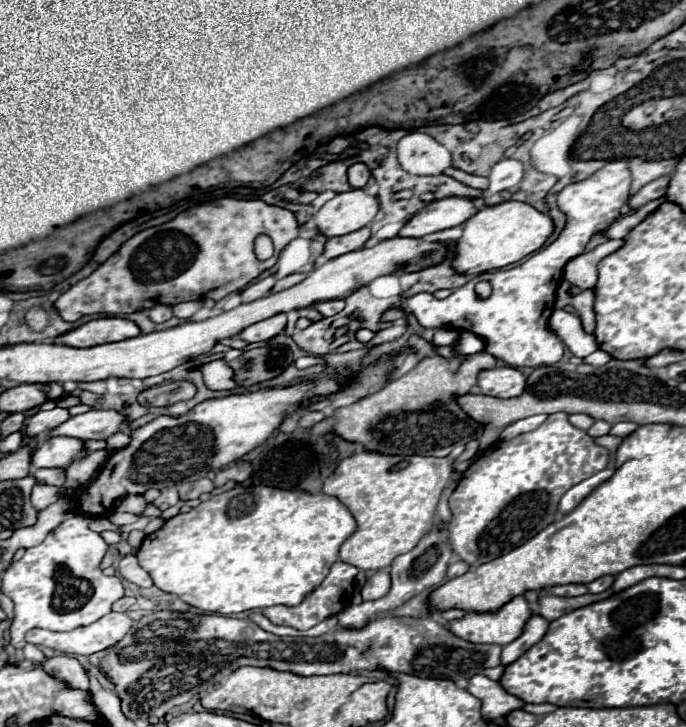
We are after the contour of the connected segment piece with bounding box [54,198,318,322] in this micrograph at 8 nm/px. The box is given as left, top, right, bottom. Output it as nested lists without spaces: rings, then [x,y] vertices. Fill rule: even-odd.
[[[228,200],[222,206],[202,204],[192,208],[190,212],[182,212],[176,218],[172,218],[166,224],[142,230],[134,234],[130,240],[126,240],[116,254],[112,254],[104,264],[100,264],[88,278],[74,284],[68,292],[64,292],[56,300],[56,310],[60,316],[68,322],[76,322],[82,316],[120,316],[130,314],[136,310],[148,310],[154,304],[174,304],[182,300],[192,298],[214,298],[222,300],[230,292],[242,290],[246,284],[250,284],[254,278],[258,278],[264,270],[272,268],[276,264],[276,258],[280,250],[294,240],[296,236],[314,238],[318,230],[302,230],[302,226],[296,222],[294,214],[286,208],[266,204],[264,200]],[[266,234],[274,242],[274,256],[270,260],[258,260],[254,254],[254,240],[256,236]]]

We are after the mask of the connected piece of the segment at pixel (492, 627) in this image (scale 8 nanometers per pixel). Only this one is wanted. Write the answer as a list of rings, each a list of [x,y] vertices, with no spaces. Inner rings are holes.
[[[514,596],[494,612],[466,612],[460,620],[450,620],[448,630],[474,644],[506,646],[522,634],[532,610],[524,596]]]

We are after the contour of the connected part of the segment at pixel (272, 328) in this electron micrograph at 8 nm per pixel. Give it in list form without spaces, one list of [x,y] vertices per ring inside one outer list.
[[[280,312],[280,314],[274,314],[266,320],[260,320],[260,322],[246,326],[238,334],[238,338],[244,338],[248,344],[254,344],[254,342],[262,342],[262,340],[268,340],[268,338],[284,332],[284,328],[286,328],[286,314]]]

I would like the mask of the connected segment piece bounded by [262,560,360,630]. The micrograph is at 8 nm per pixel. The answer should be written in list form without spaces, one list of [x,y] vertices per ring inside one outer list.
[[[338,560],[332,564],[330,574],[324,578],[324,582],[314,592],[310,592],[298,606],[268,606],[268,608],[262,608],[262,614],[272,624],[284,624],[284,626],[292,626],[296,630],[308,630],[308,628],[316,626],[318,622],[322,622],[324,618],[338,614],[344,606],[350,604],[352,590],[354,590],[354,578],[358,572],[360,570],[356,566]]]

